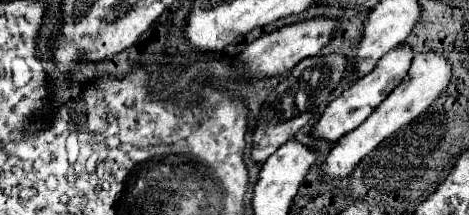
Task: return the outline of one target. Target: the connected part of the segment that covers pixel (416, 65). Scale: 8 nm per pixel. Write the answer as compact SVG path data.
M436 50L418 52L414 56L414 62L412 62L406 78L390 92L390 96L356 130L342 136L338 140L338 144L332 148L326 162L322 164L326 180L330 182L334 178L344 178L346 174L350 174L354 170L354 166L366 154L370 154L384 138L388 138L390 134L394 134L396 130L408 126L414 118L424 114L430 108L430 104L448 88L450 78L452 78L452 62L446 58L444 52L436 52Z

